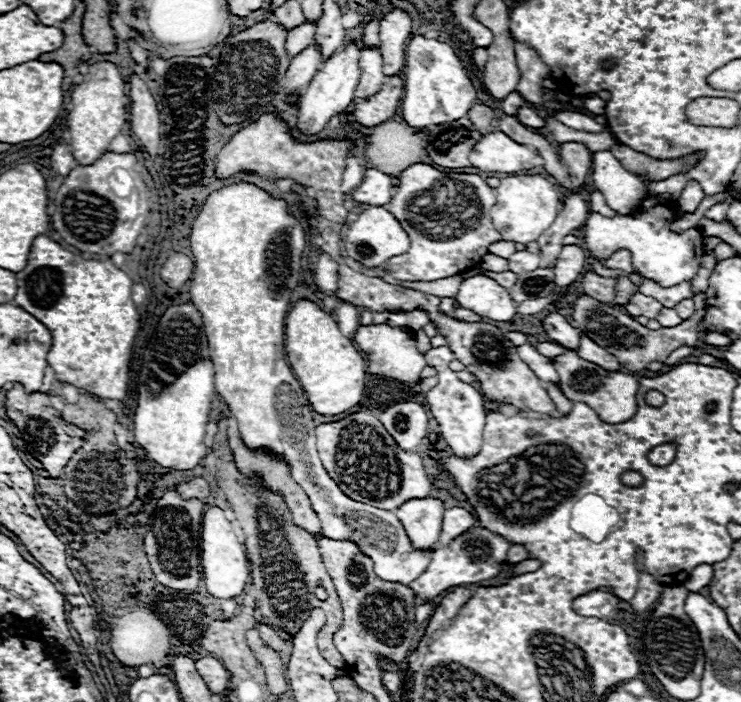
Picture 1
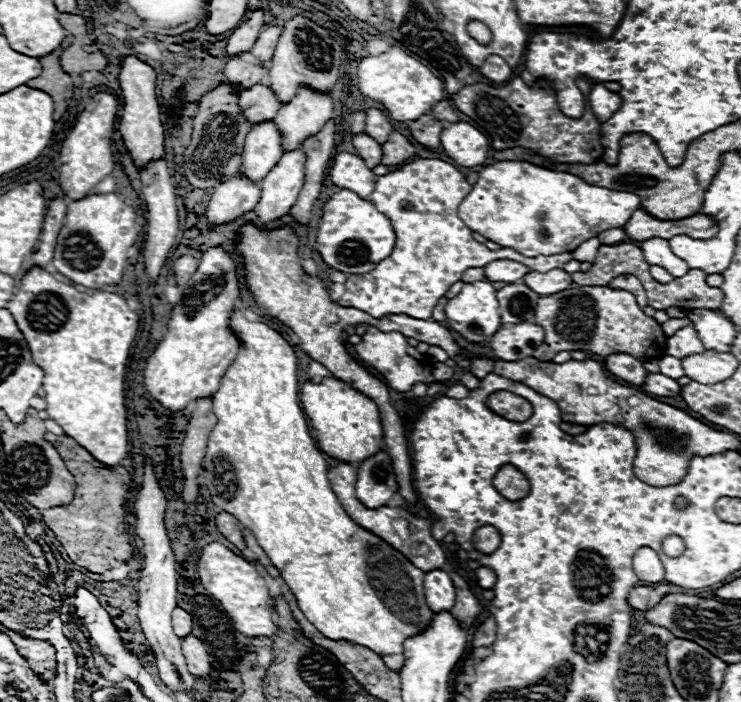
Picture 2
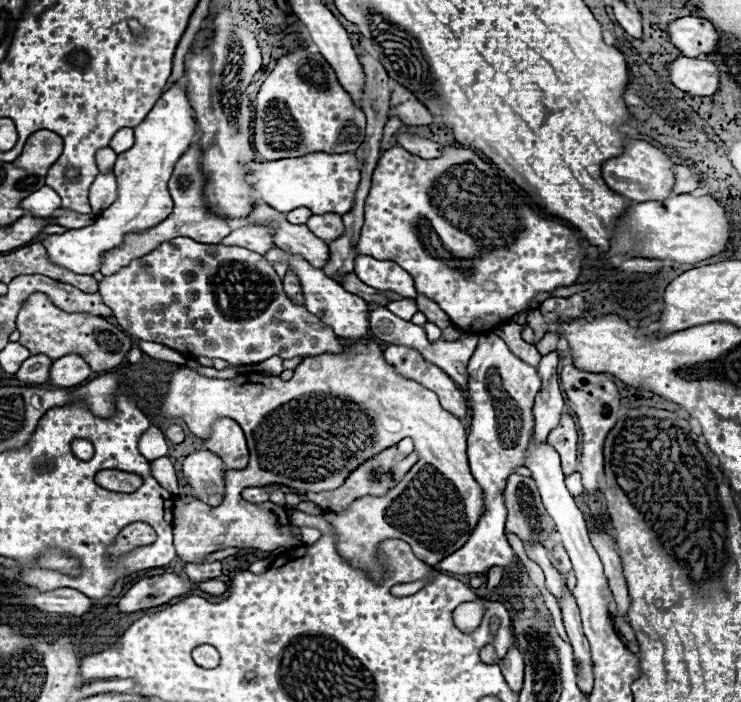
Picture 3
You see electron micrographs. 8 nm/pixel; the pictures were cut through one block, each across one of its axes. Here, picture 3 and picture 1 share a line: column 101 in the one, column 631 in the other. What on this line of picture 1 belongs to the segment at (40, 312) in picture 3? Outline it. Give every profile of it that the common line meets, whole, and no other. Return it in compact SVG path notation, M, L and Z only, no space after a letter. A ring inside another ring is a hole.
M698 293L692 300L696 302L696 314L690 320L684 320L682 324L674 328L660 328L660 330L650 330L642 326L640 322L636 322L636 318L624 314L622 310L610 304L600 304L596 298L588 294L580 294L572 302L570 316L574 326L580 332L584 332L590 340L596 340L596 344L600 344L602 348L608 348L608 352L612 352L628 372L638 372L638 370L644 370L650 362L664 362L668 354L680 346L690 346L690 348L696 346L700 320L704 318L704 312L706 312L706 295Z

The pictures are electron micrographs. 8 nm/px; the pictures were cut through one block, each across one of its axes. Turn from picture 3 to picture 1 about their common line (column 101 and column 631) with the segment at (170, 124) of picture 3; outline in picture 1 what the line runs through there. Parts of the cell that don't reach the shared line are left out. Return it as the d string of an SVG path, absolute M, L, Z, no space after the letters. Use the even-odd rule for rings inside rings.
M650 196L640 206L638 212L620 214L616 218L606 218L598 212L590 212L588 220L584 222L586 250L596 258L608 258L612 256L612 252L628 250L632 254L632 268L640 272L644 278L650 278L664 288L676 286L680 282L690 282L698 274L700 260L704 256L702 234L696 228L682 234L670 232L668 224L672 220L674 220L674 202L662 196Z

